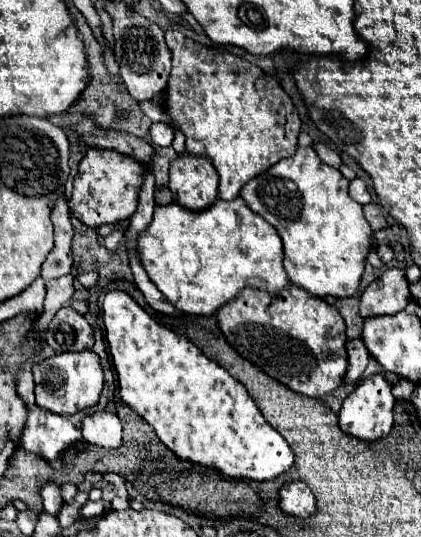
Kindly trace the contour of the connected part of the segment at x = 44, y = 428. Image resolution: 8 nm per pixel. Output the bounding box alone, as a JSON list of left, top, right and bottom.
[21,404,81,462]

